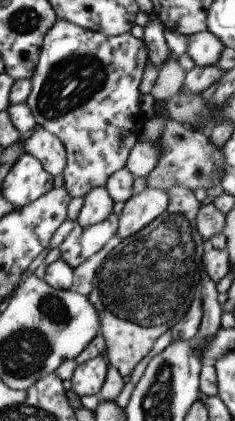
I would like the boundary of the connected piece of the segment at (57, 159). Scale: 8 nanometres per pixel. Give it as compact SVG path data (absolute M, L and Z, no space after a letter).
M42 127L23 142L23 149L38 160L50 176L54 177L63 171L65 165L63 144Z

